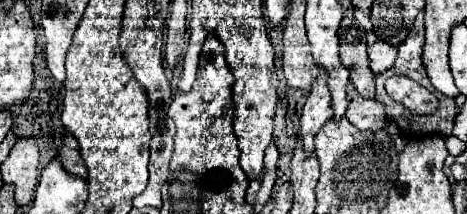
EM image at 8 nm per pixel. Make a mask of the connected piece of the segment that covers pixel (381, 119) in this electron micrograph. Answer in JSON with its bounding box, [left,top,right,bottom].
[346,82,386,130]

